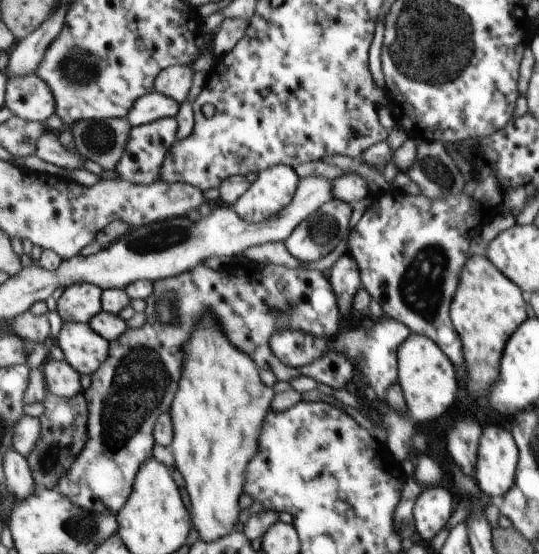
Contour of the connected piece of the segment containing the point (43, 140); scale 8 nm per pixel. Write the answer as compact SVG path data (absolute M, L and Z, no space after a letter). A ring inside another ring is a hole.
M45 132L34 144L34 155L64 169L72 170L84 167L85 158L75 149L70 150L63 147L59 132Z

